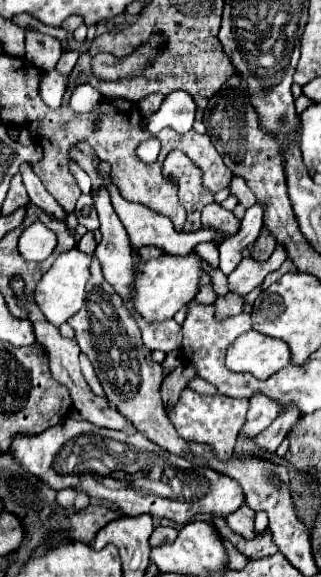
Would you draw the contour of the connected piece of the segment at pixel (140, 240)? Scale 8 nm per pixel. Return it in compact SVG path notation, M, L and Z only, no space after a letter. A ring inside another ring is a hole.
M114 183L108 185L108 193L112 197L112 205L116 209L116 213L120 215L120 221L124 223L124 229L128 231L128 237L132 241L132 247L142 247L142 245L154 245L166 253L172 253L172 255L184 255L184 253L190 253L198 243L202 241L214 241L216 237L216 231L214 229L198 229L194 233L178 233L174 227L172 227L172 221L164 215L154 215L152 209L144 207L144 205L138 205L138 203L130 203L126 199L120 197L120 191L114 187Z

